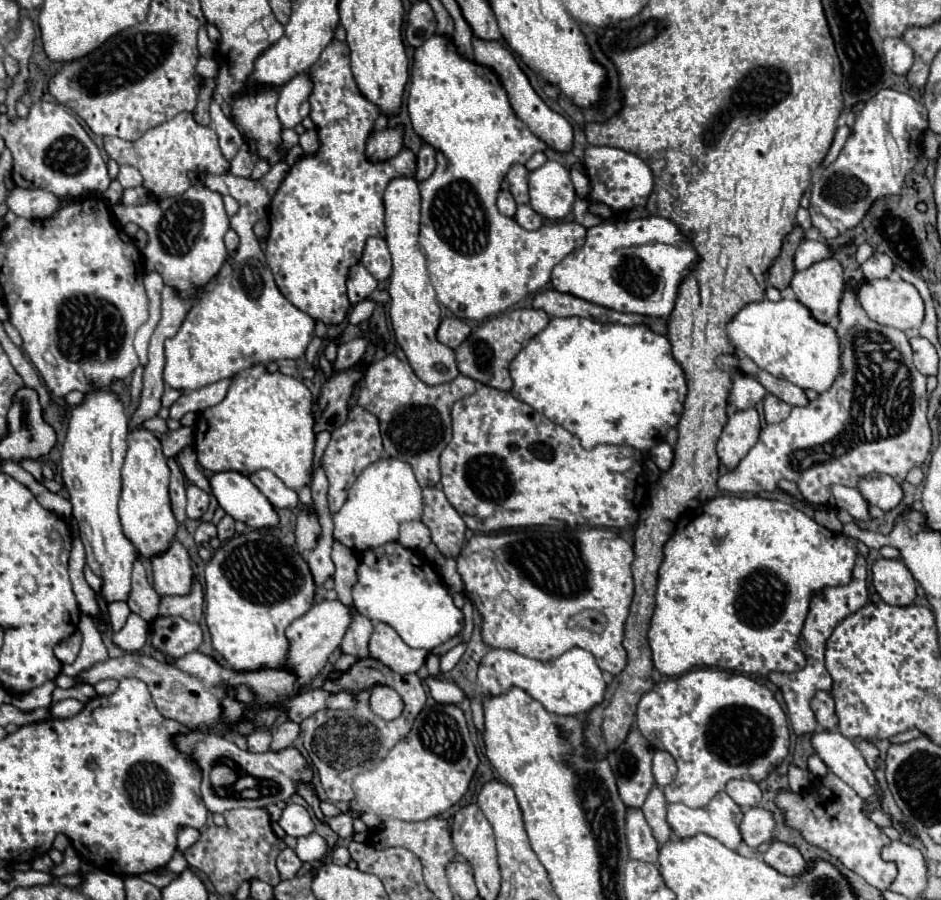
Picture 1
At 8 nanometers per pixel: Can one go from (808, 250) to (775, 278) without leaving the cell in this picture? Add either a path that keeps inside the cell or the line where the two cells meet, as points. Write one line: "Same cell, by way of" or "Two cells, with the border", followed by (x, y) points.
Two cells, with the border (796, 272), (794, 264), (795, 251), (799, 248), (799, 245), (804, 240)

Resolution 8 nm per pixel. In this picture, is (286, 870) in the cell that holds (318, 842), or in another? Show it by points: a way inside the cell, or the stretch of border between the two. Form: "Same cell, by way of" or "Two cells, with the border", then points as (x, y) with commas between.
Two cells, with the border (294, 849), (295, 853), (297, 854), (297, 857), (301, 859), (305, 866)

